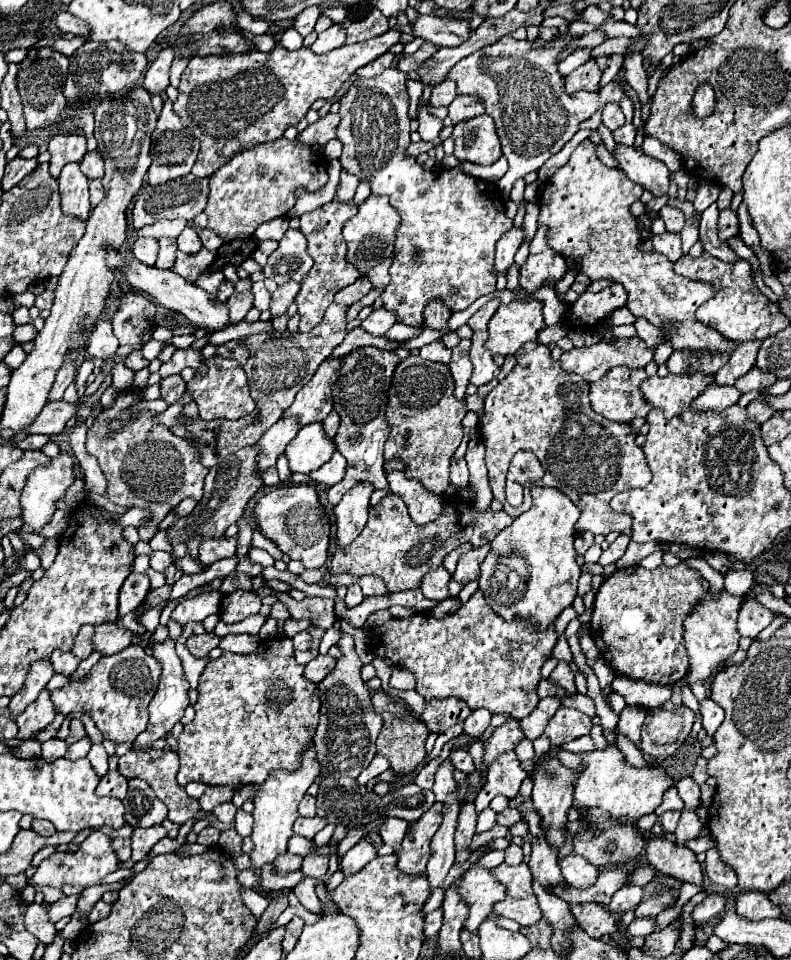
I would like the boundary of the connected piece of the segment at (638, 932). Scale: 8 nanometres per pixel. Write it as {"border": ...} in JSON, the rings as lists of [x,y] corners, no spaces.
{"border":[[[638,917],[638,919],[634,919],[627,927],[623,936],[628,939],[638,936],[646,937],[646,935],[650,935],[654,929],[656,929],[656,917]]]}

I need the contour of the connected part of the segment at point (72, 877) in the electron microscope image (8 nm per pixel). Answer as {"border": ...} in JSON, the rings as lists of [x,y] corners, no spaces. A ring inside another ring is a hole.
{"border":[[[94,831],[82,845],[78,853],[54,853],[48,859],[42,861],[42,865],[36,869],[32,883],[36,887],[44,887],[44,885],[52,885],[52,887],[62,887],[62,885],[98,885],[108,873],[120,869],[120,859],[116,857],[114,849],[112,849],[112,839],[108,835],[104,835],[102,831]]]}

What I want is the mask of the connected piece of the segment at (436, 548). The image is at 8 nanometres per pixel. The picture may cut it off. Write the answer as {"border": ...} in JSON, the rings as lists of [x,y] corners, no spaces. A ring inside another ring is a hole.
{"border":[[[388,493],[376,507],[370,507],[370,517],[362,533],[348,545],[344,551],[336,551],[332,557],[332,573],[350,573],[356,577],[364,575],[376,575],[384,579],[390,593],[396,591],[408,591],[420,587],[422,577],[440,567],[444,557],[454,551],[456,547],[470,543],[472,547],[480,547],[490,543],[504,527],[512,523],[512,517],[504,511],[492,513],[490,509],[480,513],[470,505],[470,501],[458,499],[454,495],[452,499],[444,499],[442,515],[436,521],[430,521],[426,525],[416,525],[406,509],[406,503],[394,495]]]}

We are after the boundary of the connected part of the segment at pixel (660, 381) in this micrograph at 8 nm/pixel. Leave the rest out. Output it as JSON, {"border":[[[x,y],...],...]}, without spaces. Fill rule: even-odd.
{"border":[[[684,373],[684,375],[672,375],[666,377],[648,377],[642,383],[642,393],[648,399],[648,403],[656,409],[662,409],[664,415],[670,419],[672,415],[678,415],[680,411],[688,409],[692,399],[704,391],[704,387],[714,383],[714,375],[704,373]]]}

